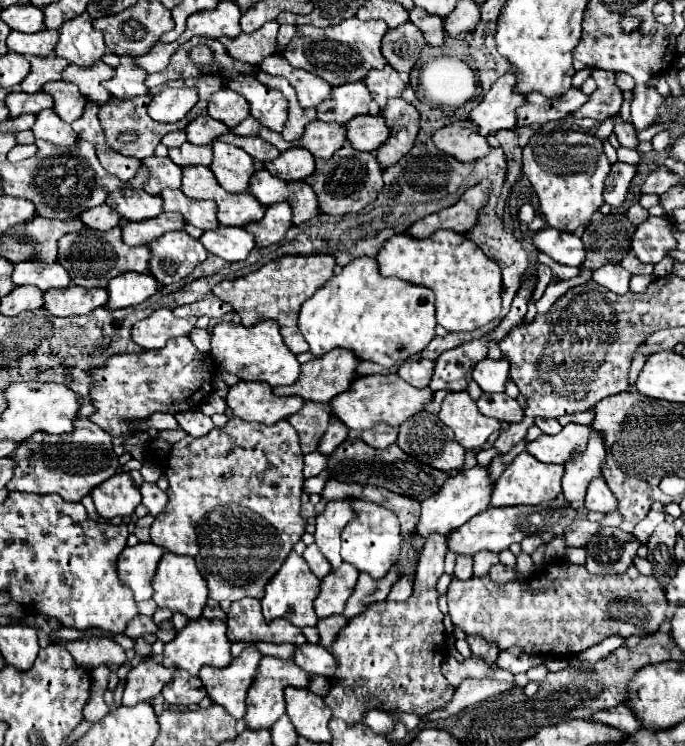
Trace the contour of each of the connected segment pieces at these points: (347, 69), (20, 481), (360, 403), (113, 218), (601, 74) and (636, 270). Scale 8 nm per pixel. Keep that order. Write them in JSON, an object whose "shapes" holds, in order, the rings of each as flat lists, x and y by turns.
{"shapes":[[[347,18,341,24,333,24,329,28,317,28,317,26,297,26,297,32,293,40,289,42,283,56,287,62,295,68,305,68,307,72,313,72,321,78,325,78,331,86,357,82,367,76,373,68,383,68,387,60,381,56,381,38,389,26,383,20,359,20,359,18]],[[75,418,73,432,55,436,55,434,33,434,29,440,23,440,17,450,11,454,17,460,15,474,7,484,7,490,35,492,35,494,59,494,69,502,79,502,95,486,105,482,117,472,117,454,113,452,111,436,97,428,89,418]],[[385,374,385,376,365,376,353,380,351,388,341,392,341,396,335,396,331,400,333,414,347,424,353,430,363,430,363,428,373,428,373,424,385,420,387,424,399,426,403,424,409,416,415,416,433,400,433,390,431,388,413,388,401,376,397,374]],[[101,204,97,208,89,208,79,218,83,220,83,224,87,224,89,228,95,228,95,230,109,230,109,228,119,226,119,222,121,222,119,212,109,208,107,204]],[[593,70,593,80,597,82,597,90,589,96,589,102,583,104,577,112,573,112,575,118,593,118,597,122,603,122,605,118,611,118,619,114,623,96,621,90,615,84,615,74,605,70]],[[633,252,631,254,627,254,620,262,621,266,629,271,632,275,636,274,653,274,653,266,649,266,649,264,641,264,639,260,637,260,637,256,633,256]]]}

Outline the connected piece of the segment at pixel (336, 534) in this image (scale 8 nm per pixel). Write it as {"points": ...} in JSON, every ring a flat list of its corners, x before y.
{"points":[[351,498,331,500,325,504,325,510,315,520,315,544,323,552,323,556,331,562,333,568,339,568,343,564,339,556,339,542,341,542,341,530,353,520,357,514,351,508]]}

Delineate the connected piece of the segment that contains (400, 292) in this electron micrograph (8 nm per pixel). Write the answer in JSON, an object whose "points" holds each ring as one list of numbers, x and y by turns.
{"points":[[365,258,347,264,339,276,333,276,323,288,307,298,299,312,299,330,309,342,315,358,333,348,345,348,351,350,355,358,377,362,383,368,391,368,393,364,419,354,435,338,435,326,437,322,433,316,433,292,429,292,427,288,417,288,417,284,405,284,403,280,383,278,377,272,377,260]]}

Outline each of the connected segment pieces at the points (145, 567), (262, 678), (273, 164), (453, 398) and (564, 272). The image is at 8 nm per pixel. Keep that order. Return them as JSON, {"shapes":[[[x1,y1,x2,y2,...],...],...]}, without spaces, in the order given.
{"shapes":[[[139,542,137,546,125,548,121,552,117,562,119,578,133,590,133,596,137,602,153,596,151,580,155,576,157,564,163,554,165,554,165,548,153,542]],[[263,656,259,662,259,670,257,676,247,692,247,714,245,714,245,724,249,730,261,730,261,728,271,728,275,724,277,718,281,718,285,714,285,698,283,698,283,690,287,686,293,688,305,688,307,686,307,678,309,674,301,672,301,668,297,668,291,660,279,660,273,656]],[[291,148,281,152,275,160,263,164,273,176,289,182,289,180,305,180,313,168,315,168,315,158,311,152,305,152,305,148]],[[449,392,441,402,439,418,455,432,455,440,471,450,481,448,487,438,501,430,501,422,481,416,467,392]],[[539,254,539,263,549,266,553,275,562,280,571,279,580,274,580,268,561,265,545,254]]]}

